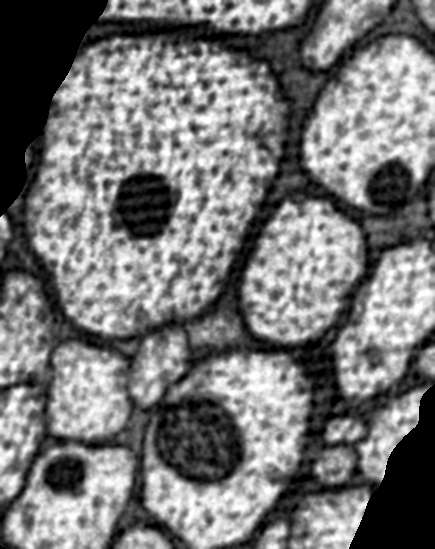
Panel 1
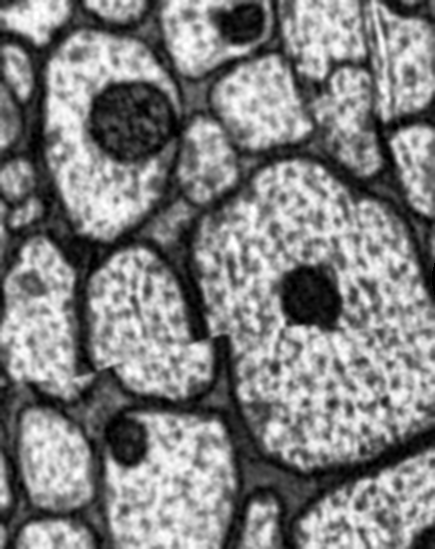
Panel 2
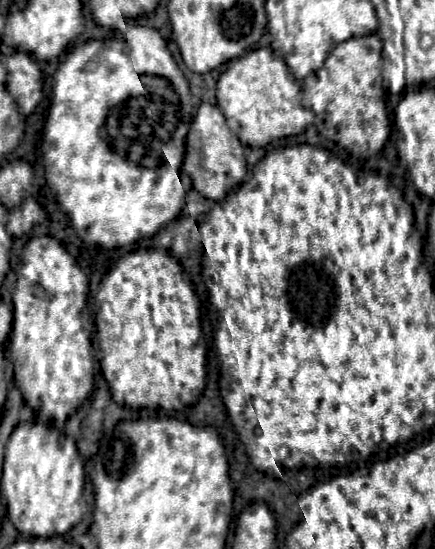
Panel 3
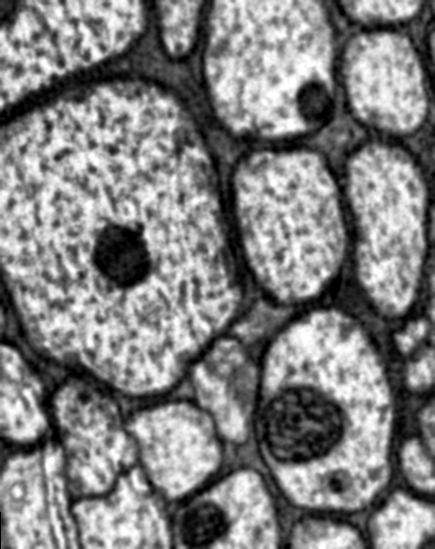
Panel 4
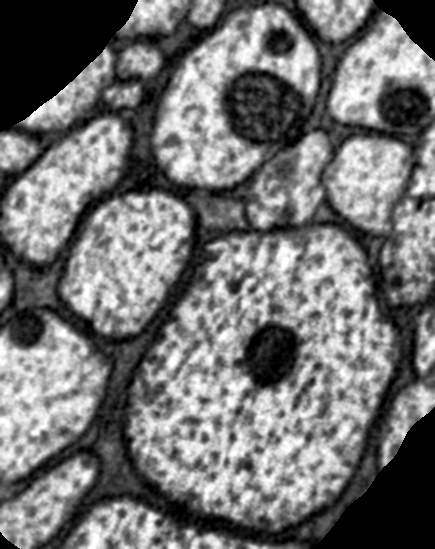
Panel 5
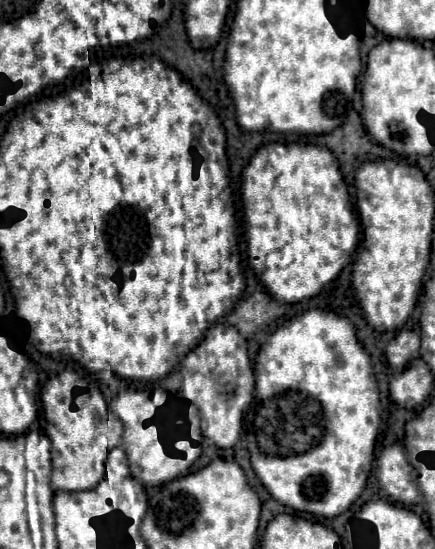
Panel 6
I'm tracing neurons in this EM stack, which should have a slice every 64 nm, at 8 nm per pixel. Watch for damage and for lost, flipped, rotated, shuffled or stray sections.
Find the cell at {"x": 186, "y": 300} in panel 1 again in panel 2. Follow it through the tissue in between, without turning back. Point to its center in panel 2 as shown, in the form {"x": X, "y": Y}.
{"x": 345, "y": 346}

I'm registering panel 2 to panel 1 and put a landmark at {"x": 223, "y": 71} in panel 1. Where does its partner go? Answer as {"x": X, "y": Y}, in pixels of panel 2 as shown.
{"x": 333, "y": 447}

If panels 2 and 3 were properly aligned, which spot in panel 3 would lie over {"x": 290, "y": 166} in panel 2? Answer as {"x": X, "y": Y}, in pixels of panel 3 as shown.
{"x": 290, "y": 157}

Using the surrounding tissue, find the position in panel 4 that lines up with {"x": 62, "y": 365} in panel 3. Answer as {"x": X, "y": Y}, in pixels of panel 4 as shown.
{"x": 375, "y": 182}

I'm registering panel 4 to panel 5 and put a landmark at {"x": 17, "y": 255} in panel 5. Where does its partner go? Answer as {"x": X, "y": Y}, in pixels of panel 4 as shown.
{"x": 374, "y": 148}

